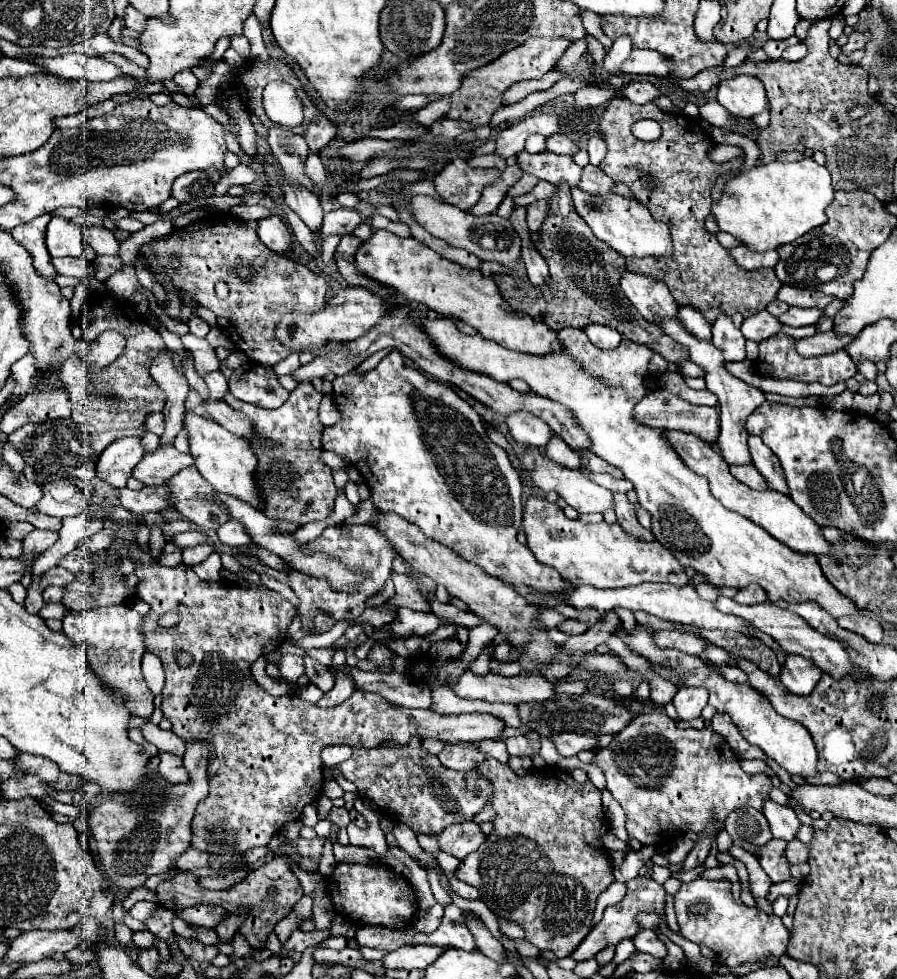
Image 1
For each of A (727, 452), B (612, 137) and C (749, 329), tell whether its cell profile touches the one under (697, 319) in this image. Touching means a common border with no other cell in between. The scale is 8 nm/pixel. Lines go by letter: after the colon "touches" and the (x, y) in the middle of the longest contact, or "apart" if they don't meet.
A: touches (692, 332)
B: touches (698, 311)
C: apart

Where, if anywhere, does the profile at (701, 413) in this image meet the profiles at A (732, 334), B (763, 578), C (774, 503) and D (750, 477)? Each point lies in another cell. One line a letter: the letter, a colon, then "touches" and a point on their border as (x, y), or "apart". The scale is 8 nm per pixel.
A: apart
B: touches (640, 421)
C: touches (694, 434)
D: apart

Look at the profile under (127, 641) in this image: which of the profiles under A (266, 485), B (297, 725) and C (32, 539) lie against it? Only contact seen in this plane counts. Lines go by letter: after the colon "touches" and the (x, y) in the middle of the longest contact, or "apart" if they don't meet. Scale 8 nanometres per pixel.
A: apart
B: touches (145, 634)
C: apart

